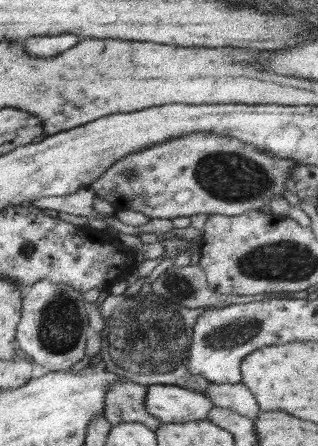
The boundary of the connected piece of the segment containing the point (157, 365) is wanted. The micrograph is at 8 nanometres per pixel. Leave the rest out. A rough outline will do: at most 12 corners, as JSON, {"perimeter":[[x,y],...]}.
{"perimeter":[[156,294],[109,295],[102,364],[136,384],[202,394],[189,371],[190,310]]}

